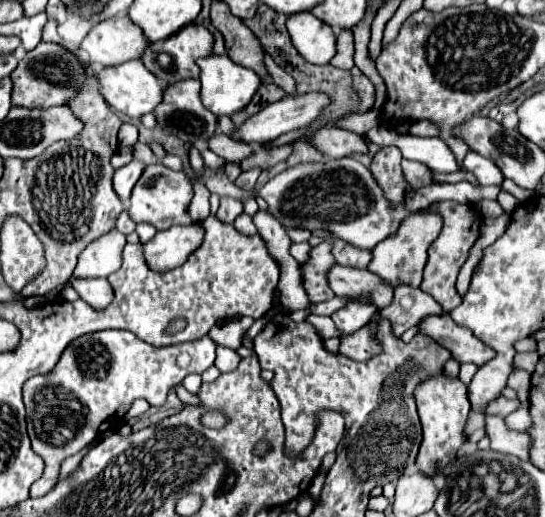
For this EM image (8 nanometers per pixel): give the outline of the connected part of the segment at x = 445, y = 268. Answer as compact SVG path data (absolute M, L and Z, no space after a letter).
M439 201L431 209L439 211L443 215L445 223L443 223L441 235L429 247L429 259L427 259L427 265L425 265L421 289L425 293L429 293L443 307L443 311L449 313L451 309L455 309L461 303L461 297L455 291L455 281L457 281L459 269L463 267L465 259L469 257L471 247L479 239L479 231L481 231L481 221L483 219L481 219L481 213L479 213L477 207L461 205L457 201Z

